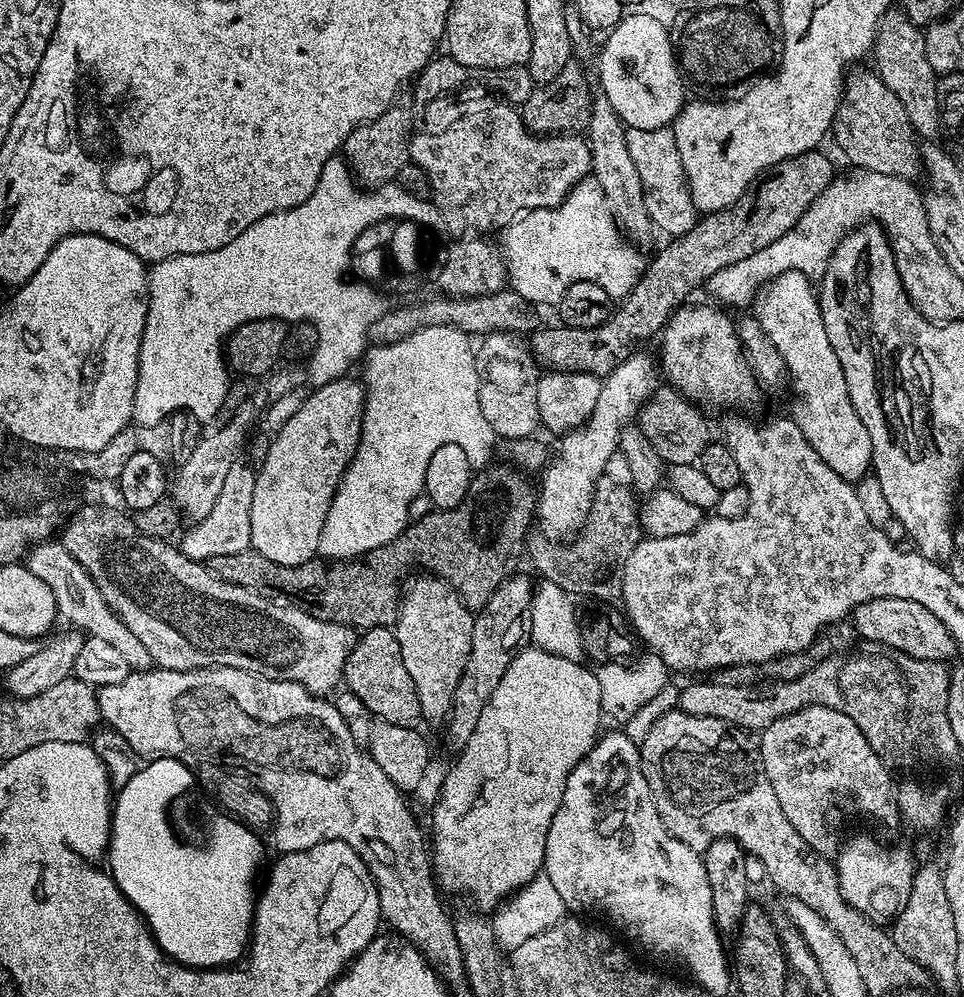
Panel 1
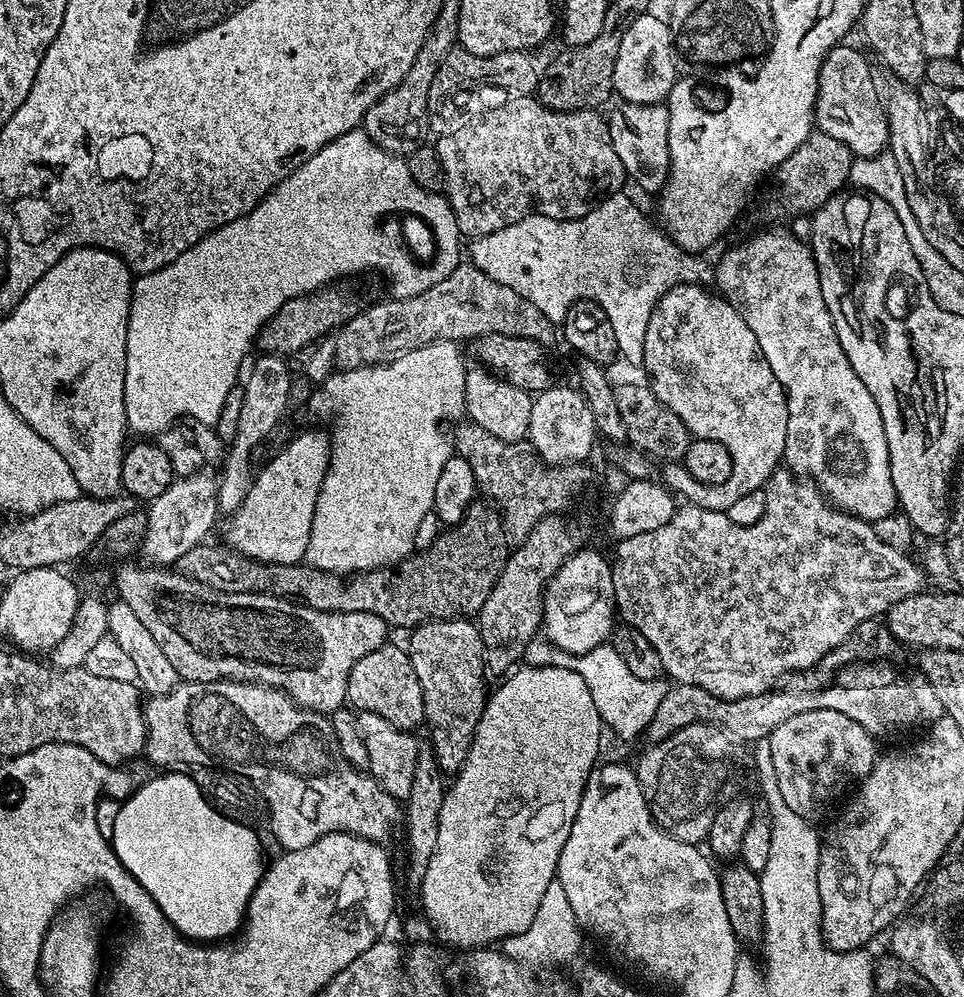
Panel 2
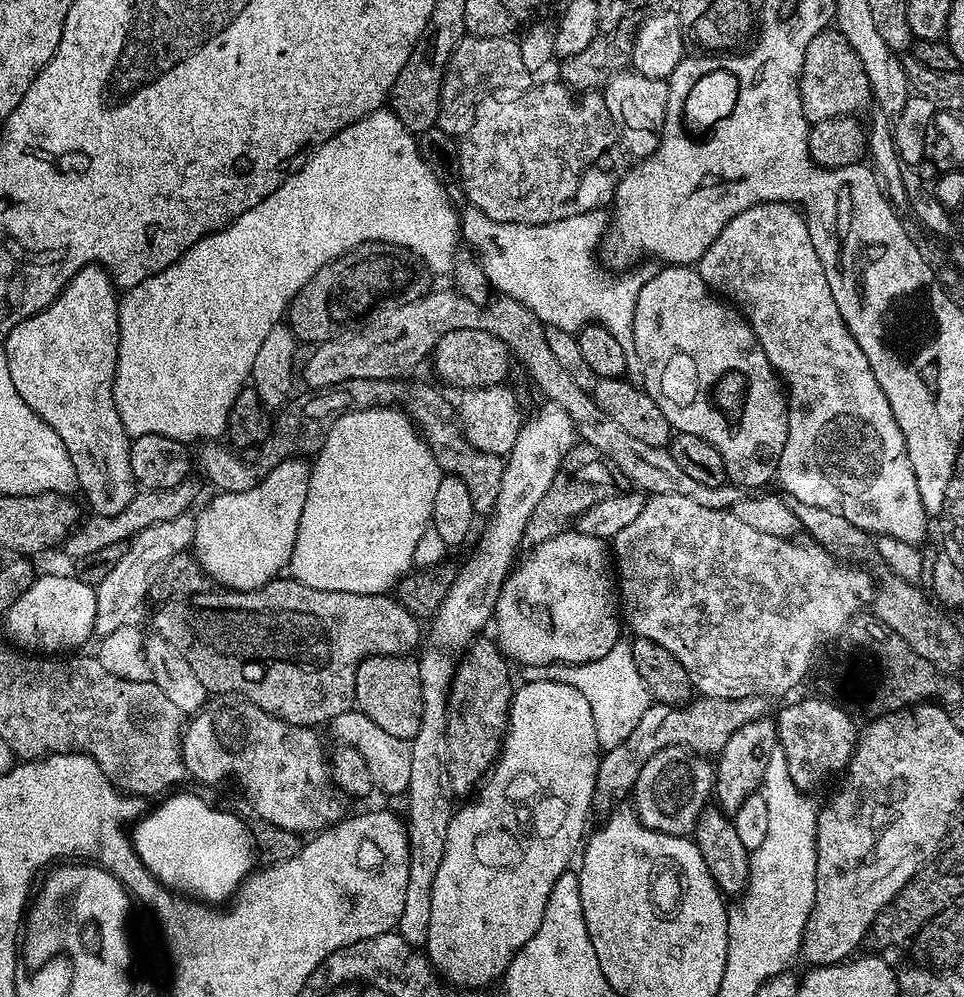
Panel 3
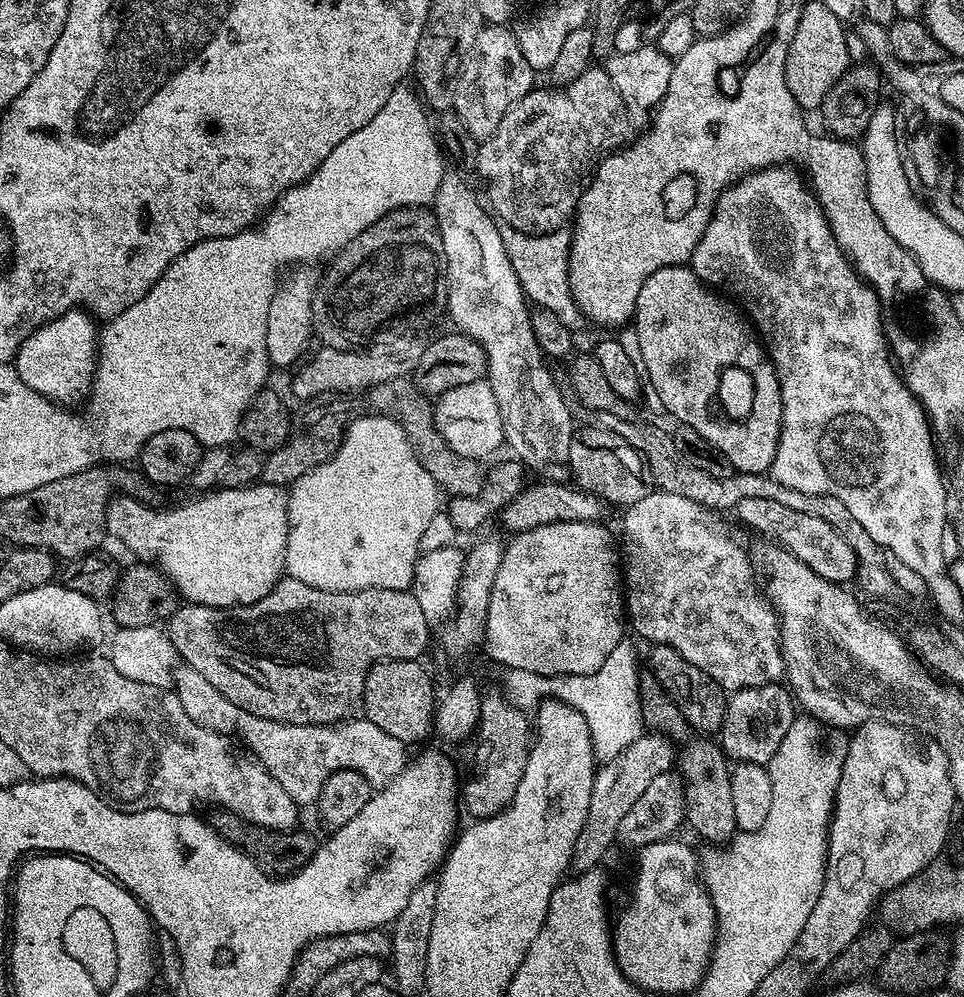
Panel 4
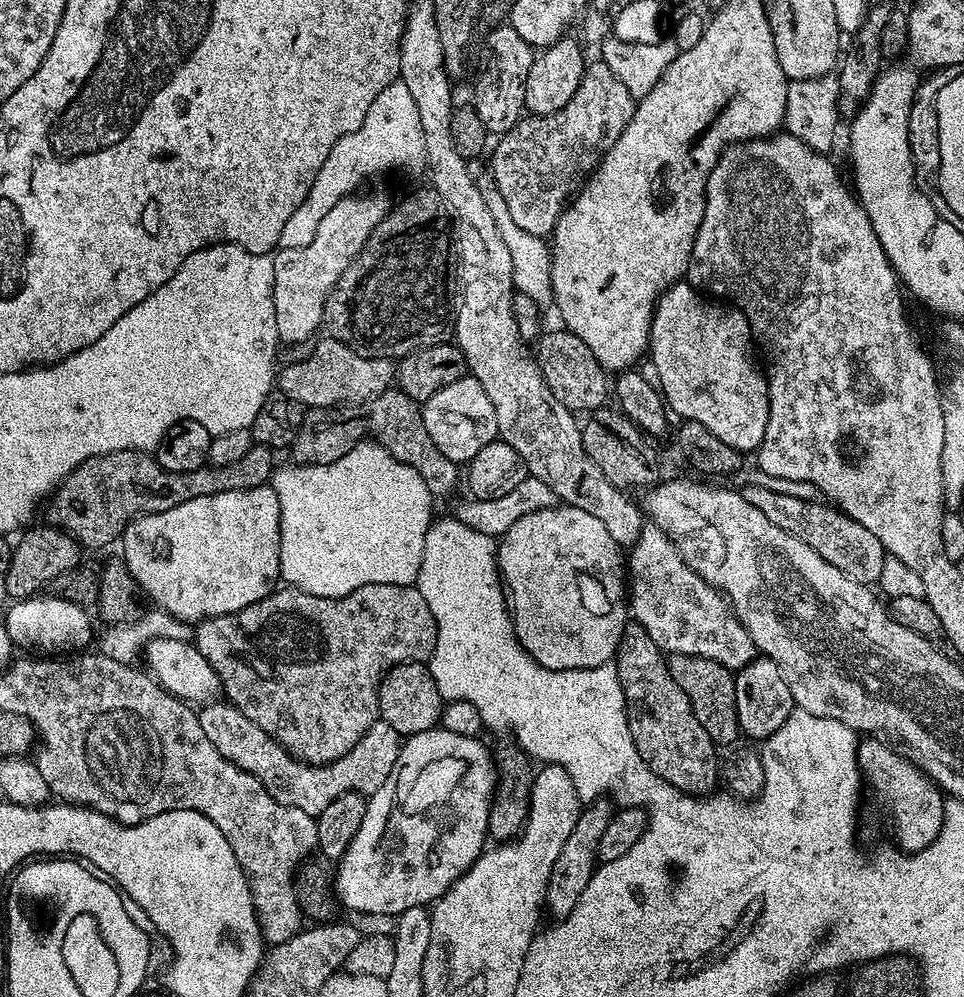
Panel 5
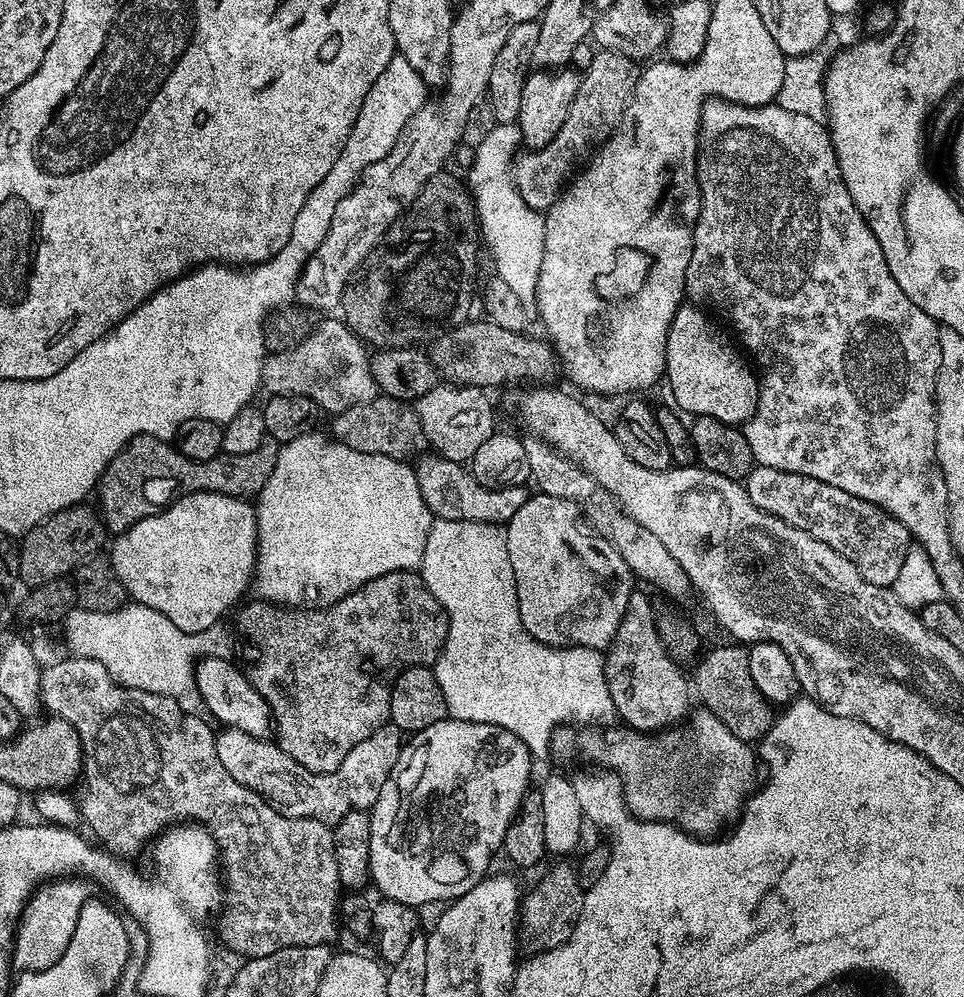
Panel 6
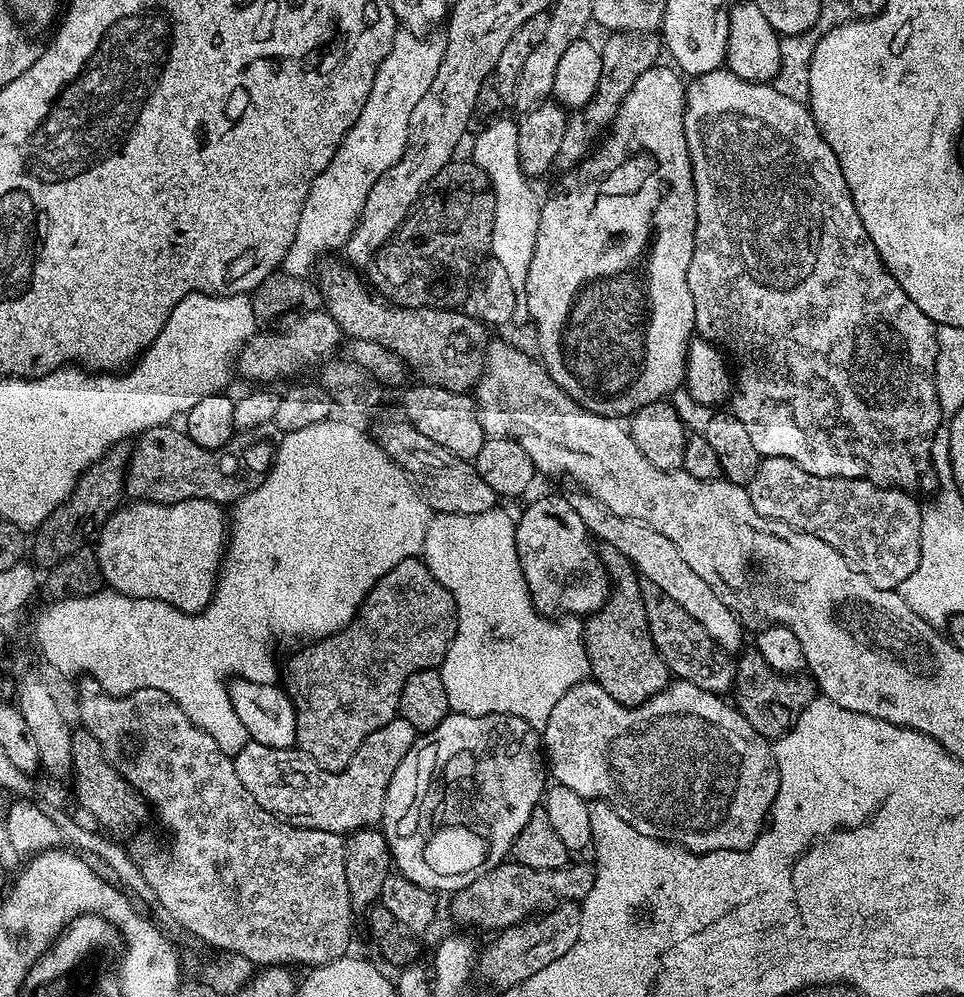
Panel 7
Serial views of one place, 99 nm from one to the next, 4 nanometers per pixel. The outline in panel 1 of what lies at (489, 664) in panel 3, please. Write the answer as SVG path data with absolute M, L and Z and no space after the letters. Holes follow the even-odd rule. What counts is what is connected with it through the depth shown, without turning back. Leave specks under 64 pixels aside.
M416 574L403 585L394 631L398 650L402 650L402 663L416 683L420 714L425 721L440 725L447 721L454 690L458 690L466 658L470 658L473 630L473 609L467 608L460 593L440 577Z

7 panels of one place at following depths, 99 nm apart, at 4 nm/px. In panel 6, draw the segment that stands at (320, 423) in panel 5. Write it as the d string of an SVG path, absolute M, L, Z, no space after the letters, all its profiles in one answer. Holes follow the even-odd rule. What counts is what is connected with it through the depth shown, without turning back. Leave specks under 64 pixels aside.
M378 394L365 404L350 406L344 412L335 413L331 420L331 439L337 444L345 444L354 450L382 454L408 462L419 457L429 447L420 419L416 417L415 407L411 403L395 400L383 394Z

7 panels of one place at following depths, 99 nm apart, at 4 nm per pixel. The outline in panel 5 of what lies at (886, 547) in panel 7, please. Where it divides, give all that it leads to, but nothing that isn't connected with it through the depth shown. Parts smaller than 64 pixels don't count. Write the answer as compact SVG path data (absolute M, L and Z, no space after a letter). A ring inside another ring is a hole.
M753 484L743 485L742 491L750 506L762 510L762 514L766 514L766 518L770 518L774 526L802 538L802 542L822 554L822 558L826 558L830 566L838 566L838 570L842 570L860 584L872 586L879 581L886 559L882 542L874 534L870 534L866 526L850 519L839 508L820 500L792 498L790 494L775 493L774 490Z

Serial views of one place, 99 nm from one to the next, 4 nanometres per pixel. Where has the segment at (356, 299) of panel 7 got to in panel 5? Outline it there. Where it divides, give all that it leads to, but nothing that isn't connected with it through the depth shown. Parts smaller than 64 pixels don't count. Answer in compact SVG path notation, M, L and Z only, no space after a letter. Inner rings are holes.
M567 330L559 331L545 331L535 341L536 364L546 378L548 389L552 391L554 398L558 398L558 402L562 402L562 406L566 406L574 414L581 414L580 412L584 412L583 414L595 413L596 409L605 407L609 403L609 373L598 362L598 358L594 358L590 346L586 346L586 342L582 342L582 338L578 338Z

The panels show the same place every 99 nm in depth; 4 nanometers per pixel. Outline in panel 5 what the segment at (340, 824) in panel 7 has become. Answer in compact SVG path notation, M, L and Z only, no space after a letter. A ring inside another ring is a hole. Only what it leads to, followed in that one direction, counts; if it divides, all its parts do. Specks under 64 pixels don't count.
M208 702L199 709L198 715L202 731L206 733L206 738L210 738L210 742L214 742L214 750L218 750L218 754L222 754L222 758L226 758L242 770L254 774L254 778L258 778L258 782L262 782L262 786L266 786L268 793L278 802L282 802L286 806L294 806L298 810L306 810L306 814L314 817L319 816L322 810L326 810L326 806L330 806L330 802L334 802L334 798L338 798L342 794L376 792L378 786L382 786L382 782L386 782L386 778L390 778L390 774L396 771L396 759L402 743L402 738L396 733L394 726L379 719L374 726L370 726L370 730L366 730L366 734L362 734L360 741L342 758L338 758L332 764L306 764L303 760L297 760L295 756L292 756L274 738L270 738L270 734L266 734L266 730L262 730L262 726L254 726L254 722L250 722L250 718L246 718L246 714L239 712L234 704Z

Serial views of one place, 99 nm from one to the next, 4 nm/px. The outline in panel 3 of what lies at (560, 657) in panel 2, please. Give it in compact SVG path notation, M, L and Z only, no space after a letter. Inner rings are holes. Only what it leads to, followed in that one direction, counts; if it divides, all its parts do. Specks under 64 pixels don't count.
M621 638L602 658L585 664L547 664L546 666L525 667L525 681L549 680L562 682L566 686L574 686L586 702L590 702L590 710L594 714L594 730L598 734L601 749L607 750L624 743L626 738L642 722L642 714L646 714L650 697L646 690L646 682L642 682L642 674L638 674L638 666L634 664L632 645Z

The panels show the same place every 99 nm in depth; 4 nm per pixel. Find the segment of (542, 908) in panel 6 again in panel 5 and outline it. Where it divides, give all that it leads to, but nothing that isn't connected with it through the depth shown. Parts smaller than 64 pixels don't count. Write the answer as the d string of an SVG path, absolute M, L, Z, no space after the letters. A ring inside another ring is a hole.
M611 799L593 800L574 822L574 830L570 830L570 838L566 838L566 843L554 862L554 870L550 870L546 908L547 911L552 911L556 918L568 916L578 902L578 898L582 898L582 890L586 890L586 882L590 882L593 872L598 867L596 859L598 842L602 842L602 834L606 826L610 826L613 811L614 804Z

